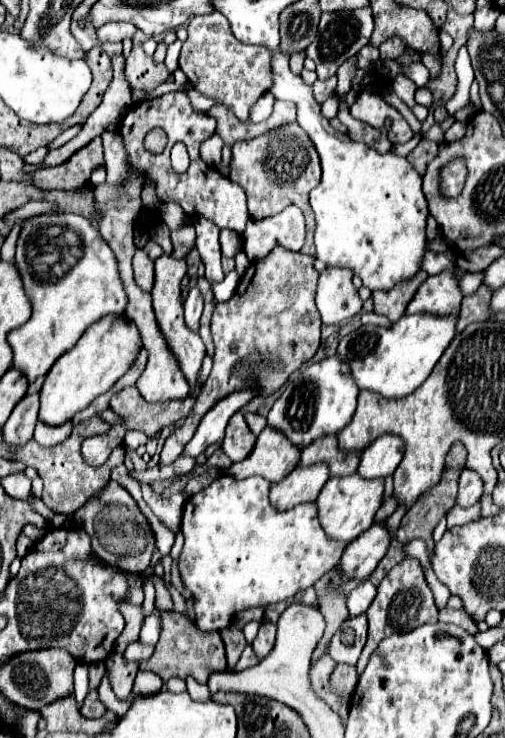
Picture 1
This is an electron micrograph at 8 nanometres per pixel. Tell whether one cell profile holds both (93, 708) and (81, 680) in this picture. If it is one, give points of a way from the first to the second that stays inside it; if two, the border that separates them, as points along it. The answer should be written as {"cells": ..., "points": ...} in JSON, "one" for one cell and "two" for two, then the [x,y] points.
{"cells":"two","points":[[80,711],[81,705],[83,705],[83,701],[85,701],[85,697],[87,697],[87,693],[89,693],[90,690]]}

